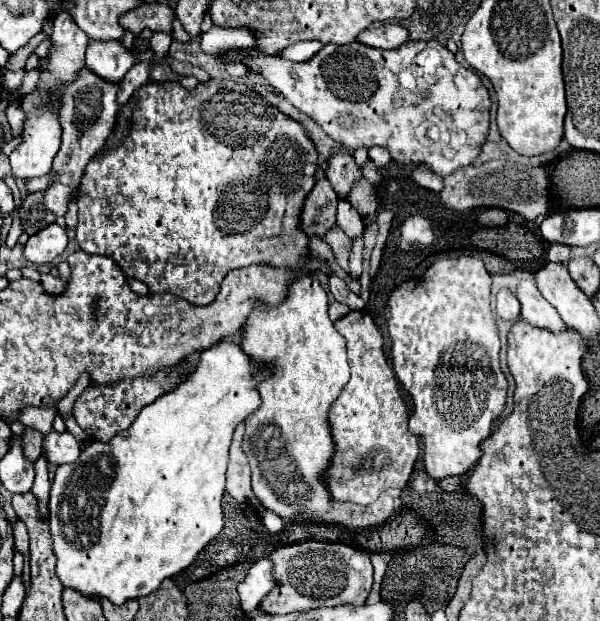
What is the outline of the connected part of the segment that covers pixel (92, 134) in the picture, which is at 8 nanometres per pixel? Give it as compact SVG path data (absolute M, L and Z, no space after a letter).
M84 69L82 75L78 75L78 79L70 83L70 87L66 87L66 91L62 91L62 107L60 107L62 147L54 157L52 185L46 191L36 191L30 197L26 197L20 209L20 219L28 235L42 231L50 223L54 223L56 217L66 215L66 205L70 203L70 195L80 185L88 161L104 147L108 135L114 129L114 121L120 111L116 103L116 91L118 87L110 87L110 83L102 83L88 69Z

